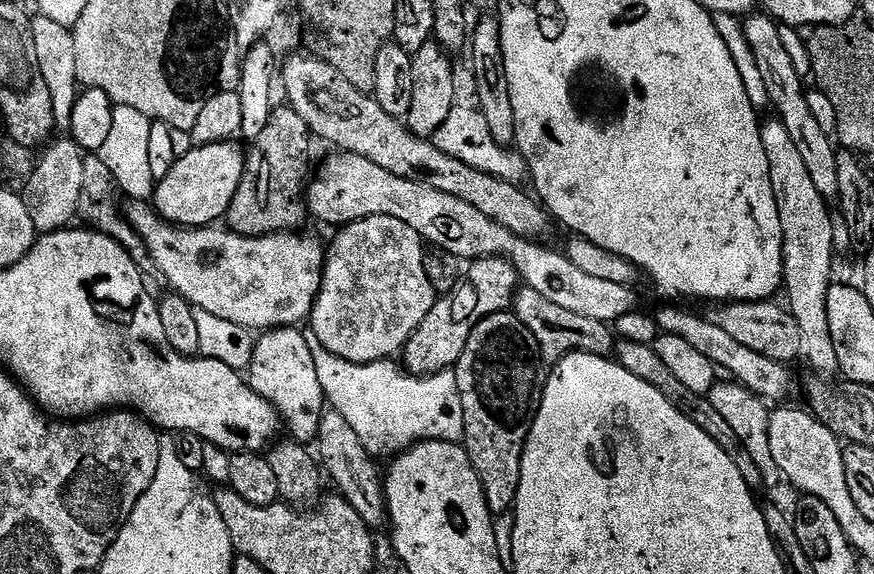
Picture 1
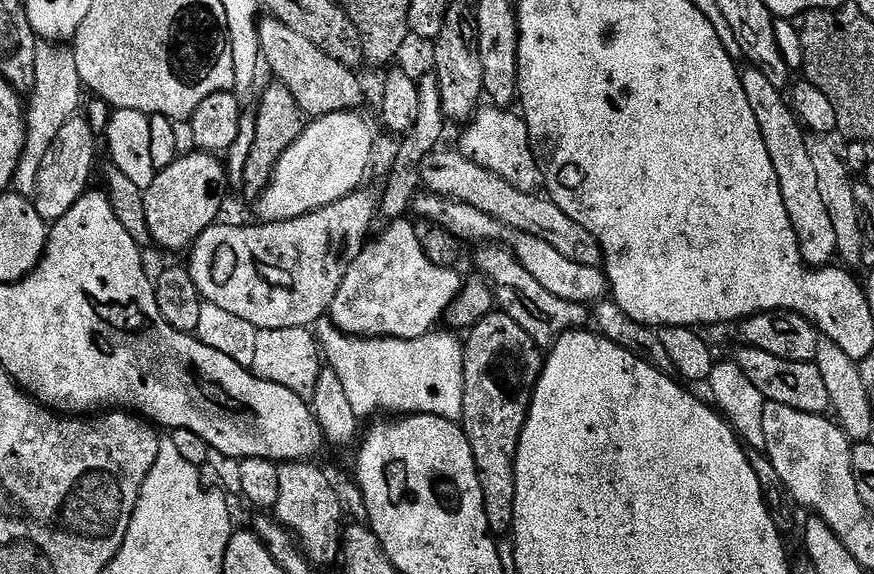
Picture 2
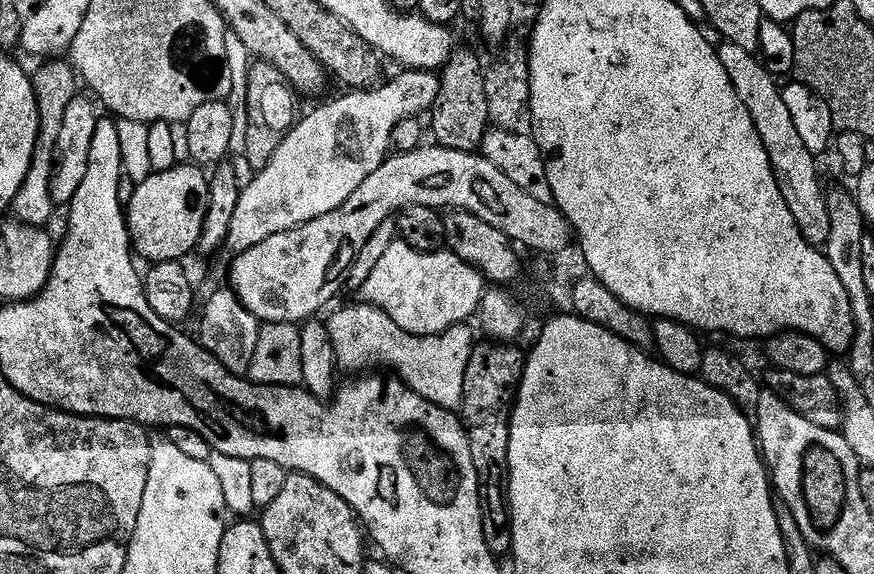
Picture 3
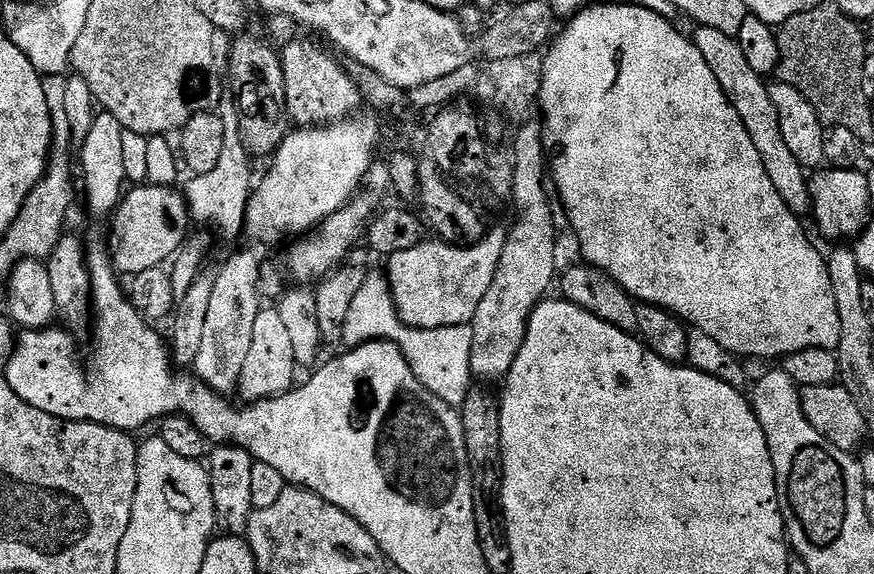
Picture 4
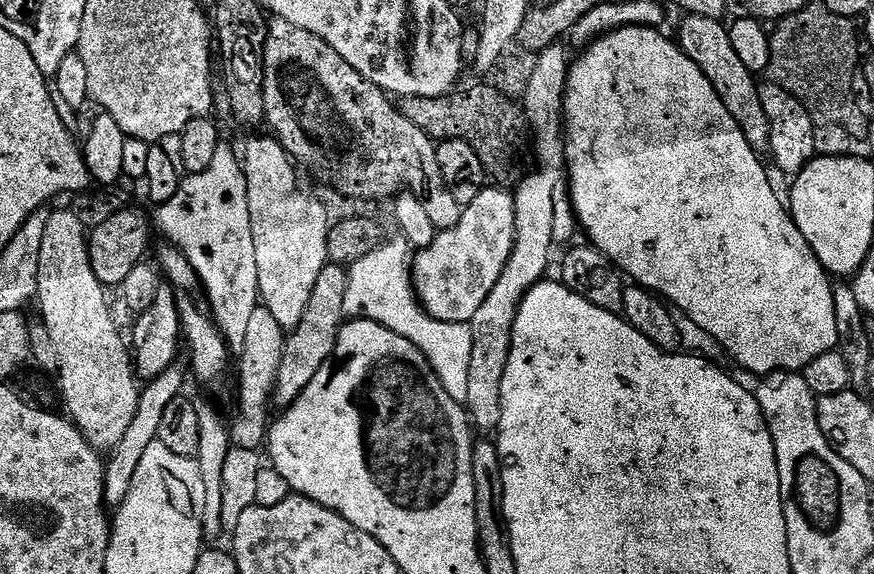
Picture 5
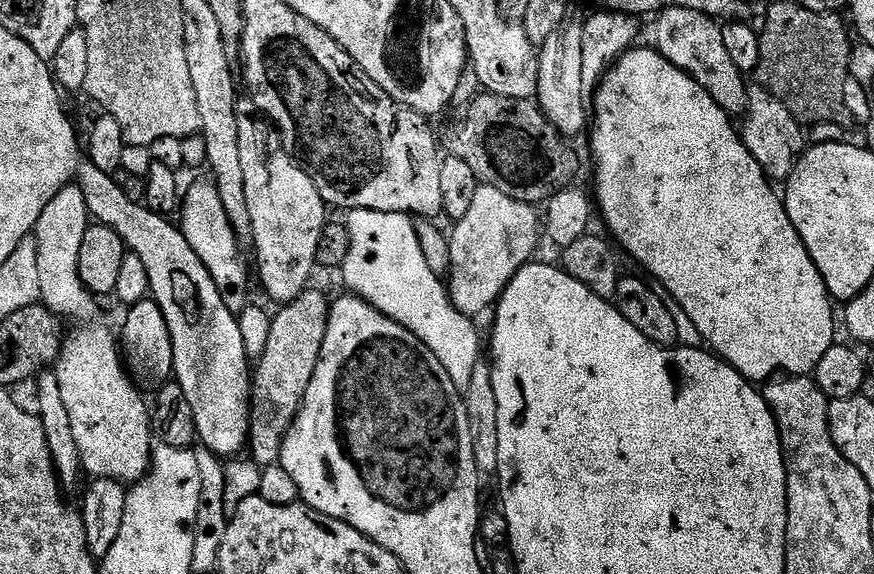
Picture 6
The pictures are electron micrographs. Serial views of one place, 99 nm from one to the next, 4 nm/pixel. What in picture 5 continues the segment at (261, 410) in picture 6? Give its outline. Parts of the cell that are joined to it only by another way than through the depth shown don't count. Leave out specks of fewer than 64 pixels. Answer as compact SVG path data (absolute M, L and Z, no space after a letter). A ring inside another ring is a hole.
M329 263L318 274L314 290L310 293L310 303L306 305L306 314L302 322L287 333L284 341L284 353L277 368L276 386L272 392L271 403L277 409L288 408L314 382L314 374L332 357L334 346L338 342L340 327L345 324L344 307L346 306L346 286L348 285L348 268L343 264Z

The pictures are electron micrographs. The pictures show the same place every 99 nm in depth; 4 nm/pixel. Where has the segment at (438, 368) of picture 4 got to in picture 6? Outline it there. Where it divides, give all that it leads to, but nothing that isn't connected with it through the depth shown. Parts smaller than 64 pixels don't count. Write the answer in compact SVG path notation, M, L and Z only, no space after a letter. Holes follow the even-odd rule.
M351 209L346 225L352 247L343 268L347 291L361 298L374 310L386 314L398 326L410 330L426 346L434 358L442 362L450 382L458 389L470 386L474 366L482 363L480 336L473 317L464 316L452 305L445 281L430 270L415 233L413 217L407 212L375 212Z

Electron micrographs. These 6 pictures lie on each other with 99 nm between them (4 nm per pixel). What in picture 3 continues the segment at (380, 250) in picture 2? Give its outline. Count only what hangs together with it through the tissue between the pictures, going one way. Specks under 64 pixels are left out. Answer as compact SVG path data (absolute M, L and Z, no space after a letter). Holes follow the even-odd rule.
M397 242L382 254L370 278L358 289L358 296L363 303L390 314L402 330L415 336L437 336L447 328L471 321L485 291L486 281L480 271L462 262L453 252L420 253L406 243Z

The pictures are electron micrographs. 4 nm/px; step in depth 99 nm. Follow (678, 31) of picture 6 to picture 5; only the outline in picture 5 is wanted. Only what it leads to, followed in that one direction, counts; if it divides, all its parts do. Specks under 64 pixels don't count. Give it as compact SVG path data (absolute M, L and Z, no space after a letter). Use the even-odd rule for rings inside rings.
M685 15L683 19L680 36L678 35L680 49L684 51L686 58L690 58L690 62L694 62L694 66L698 66L698 70L702 70L702 74L706 74L706 78L710 78L714 90L718 90L718 98L722 98L722 106L726 106L734 122L742 126L746 142L750 142L750 146L758 154L767 153L770 144L770 119L759 98L760 84L757 77L746 70L745 64L738 58L727 27L714 18Z

